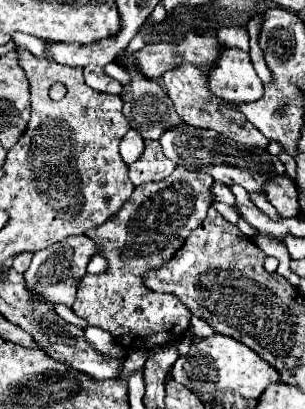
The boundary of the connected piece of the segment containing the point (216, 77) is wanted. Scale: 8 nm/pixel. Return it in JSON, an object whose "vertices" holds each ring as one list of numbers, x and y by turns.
{"vertices":[[223,48,207,80,209,90,223,102,255,102,263,92,263,82,253,72,249,54,239,48]]}

